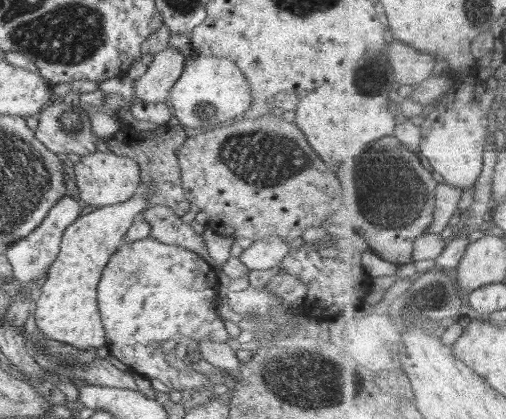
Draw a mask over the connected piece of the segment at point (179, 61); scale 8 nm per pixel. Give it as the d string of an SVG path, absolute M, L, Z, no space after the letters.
M167 47L155 53L146 73L133 81L134 96L149 104L167 100L172 86L181 76L185 61L177 49Z

